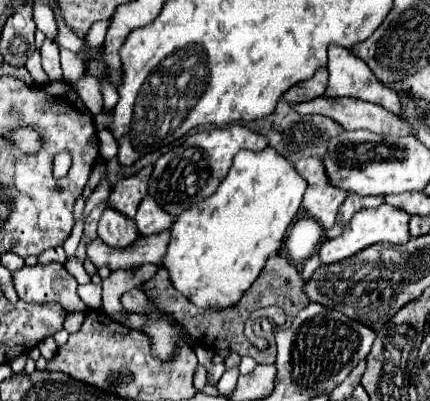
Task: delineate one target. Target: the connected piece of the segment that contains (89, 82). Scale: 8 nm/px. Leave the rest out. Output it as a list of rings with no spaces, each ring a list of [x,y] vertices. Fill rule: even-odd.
[[[84,75],[74,83],[74,89],[80,93],[80,99],[90,109],[92,115],[98,115],[102,111],[102,85],[96,77]]]

